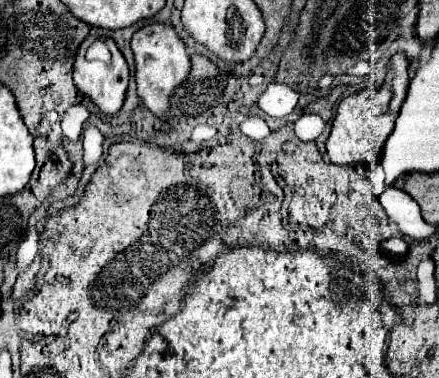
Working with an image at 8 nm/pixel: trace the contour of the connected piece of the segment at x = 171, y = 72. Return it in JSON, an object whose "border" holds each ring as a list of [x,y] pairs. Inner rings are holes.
{"border":[[[152,23],[144,25],[132,35],[130,41],[132,53],[134,53],[134,65],[136,65],[136,85],[138,95],[142,103],[156,115],[166,115],[170,107],[170,95],[174,87],[178,87],[190,71],[190,57],[186,53],[186,47],[172,25],[166,23]]]}

